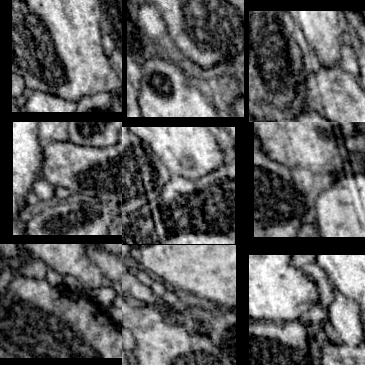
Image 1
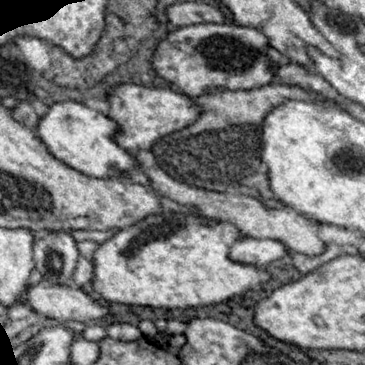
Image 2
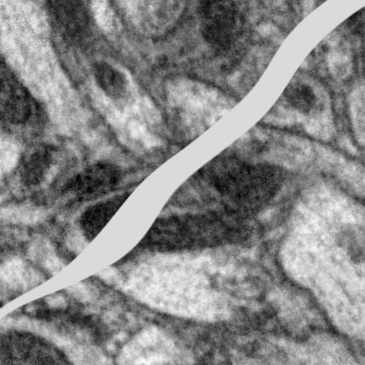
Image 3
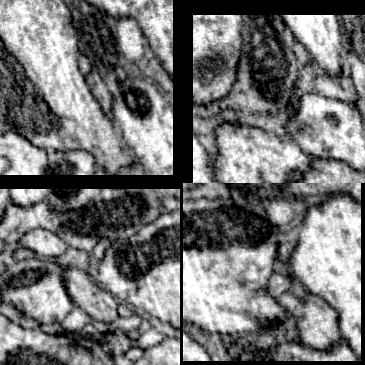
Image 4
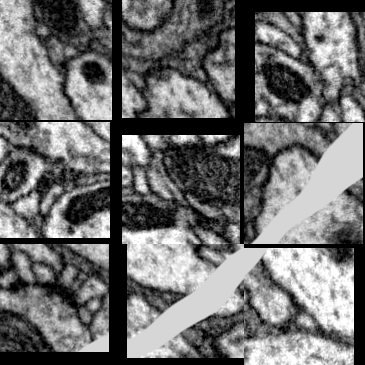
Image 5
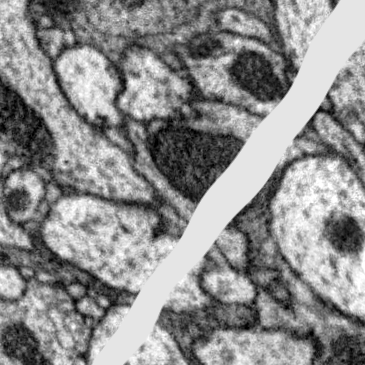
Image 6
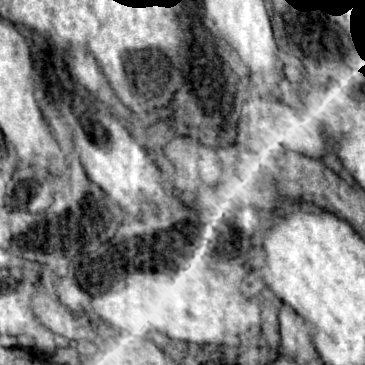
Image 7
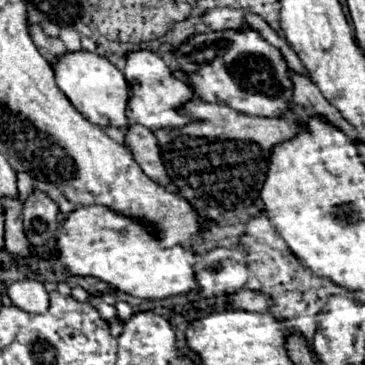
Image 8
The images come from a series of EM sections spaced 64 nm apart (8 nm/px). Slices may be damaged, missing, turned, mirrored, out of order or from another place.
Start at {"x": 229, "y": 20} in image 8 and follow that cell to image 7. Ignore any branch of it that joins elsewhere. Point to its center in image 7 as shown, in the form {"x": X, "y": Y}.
{"x": 284, "y": 92}

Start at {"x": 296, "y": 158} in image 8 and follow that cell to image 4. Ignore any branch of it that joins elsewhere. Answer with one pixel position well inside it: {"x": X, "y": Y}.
{"x": 347, "y": 253}

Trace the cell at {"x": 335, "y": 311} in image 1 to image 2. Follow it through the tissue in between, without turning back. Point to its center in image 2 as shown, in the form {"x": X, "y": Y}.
{"x": 253, "y": 218}

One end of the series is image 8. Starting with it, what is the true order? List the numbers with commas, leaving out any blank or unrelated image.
8, 6, 2, 5, 3, 4, 7, 1

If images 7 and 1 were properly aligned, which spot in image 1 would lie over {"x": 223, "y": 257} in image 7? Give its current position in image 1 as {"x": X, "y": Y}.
{"x": 273, "y": 213}

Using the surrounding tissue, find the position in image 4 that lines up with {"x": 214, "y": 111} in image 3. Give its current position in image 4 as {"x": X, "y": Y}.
{"x": 257, "y": 151}

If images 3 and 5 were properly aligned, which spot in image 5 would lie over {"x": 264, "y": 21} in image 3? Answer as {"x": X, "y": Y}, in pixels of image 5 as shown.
{"x": 274, "y": 31}

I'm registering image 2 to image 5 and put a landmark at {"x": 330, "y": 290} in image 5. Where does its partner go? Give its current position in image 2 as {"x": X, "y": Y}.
{"x": 364, "y": 205}

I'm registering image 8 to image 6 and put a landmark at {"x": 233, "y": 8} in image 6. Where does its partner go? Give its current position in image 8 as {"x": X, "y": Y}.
{"x": 237, "y": 8}

